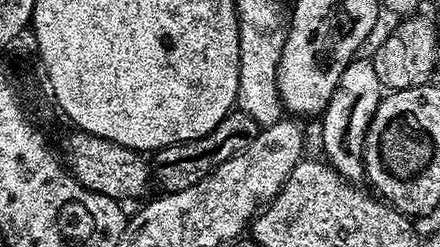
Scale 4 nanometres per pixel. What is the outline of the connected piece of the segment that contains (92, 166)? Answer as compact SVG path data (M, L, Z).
M76 130L73 133L68 140L68 149L63 149L62 159L72 177L82 186L86 186L86 190L108 196L117 202L149 195L150 164L135 148L115 144L89 132Z

